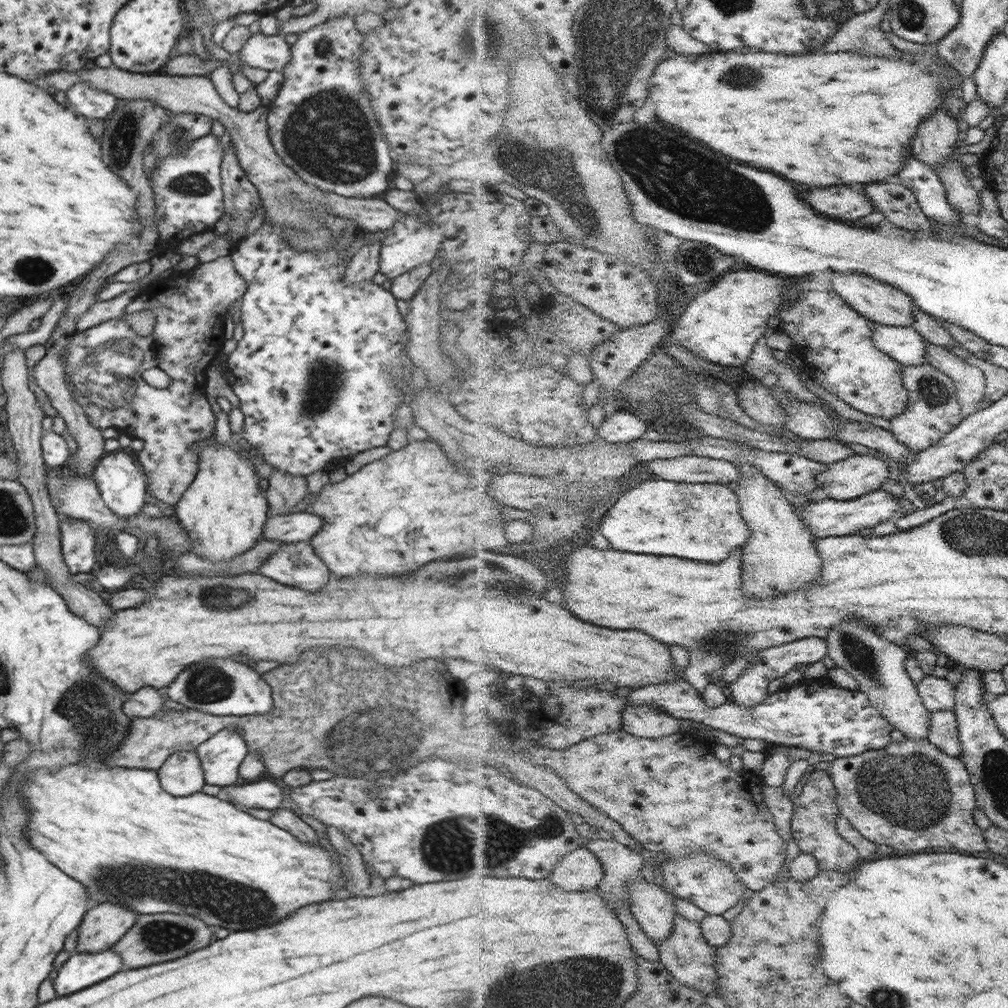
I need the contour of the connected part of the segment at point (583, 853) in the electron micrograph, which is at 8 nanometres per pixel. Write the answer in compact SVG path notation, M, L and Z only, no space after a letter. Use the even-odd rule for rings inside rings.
M583 846L561 860L551 879L570 892L588 892L598 889L606 875L598 855Z

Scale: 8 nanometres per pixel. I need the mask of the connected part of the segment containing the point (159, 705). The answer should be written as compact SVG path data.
M144 687L131 693L130 698L123 704L126 716L132 718L150 718L166 708L164 705L165 689Z

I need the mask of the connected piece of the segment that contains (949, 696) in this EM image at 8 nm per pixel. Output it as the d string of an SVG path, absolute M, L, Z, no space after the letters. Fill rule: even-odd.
M926 675L919 683L920 695L931 713L935 710L954 710L955 687L947 679Z

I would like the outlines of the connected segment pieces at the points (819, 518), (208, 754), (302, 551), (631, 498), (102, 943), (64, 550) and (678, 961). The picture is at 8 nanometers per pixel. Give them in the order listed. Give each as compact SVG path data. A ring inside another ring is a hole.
M884 489L876 490L857 499L836 500L832 497L818 498L814 504L798 507L798 514L810 525L812 532L820 538L832 536L854 535L861 530L872 529L886 520L899 521L908 517L903 510L901 500L903 497L896 497Z
M226 727L196 747L205 774L205 784L221 788L234 785L238 767L249 752L244 737L234 728Z
M307 541L284 543L260 566L258 573L276 582L321 592L331 581L331 572Z
M652 480L622 496L610 510L599 530L624 552L724 562L732 550L744 547L753 538L742 512L741 496L727 484Z
M98 904L88 910L78 930L78 945L74 952L100 952L110 949L137 920L136 913L120 904Z
M61 516L61 553L72 575L91 573L96 564L98 540L93 525L84 520Z
M677 916L677 923L673 935L658 944L663 963L686 986L696 988L703 993L719 993L720 973L718 972L717 958L719 948L710 944L703 932L701 922L692 922L684 916Z

